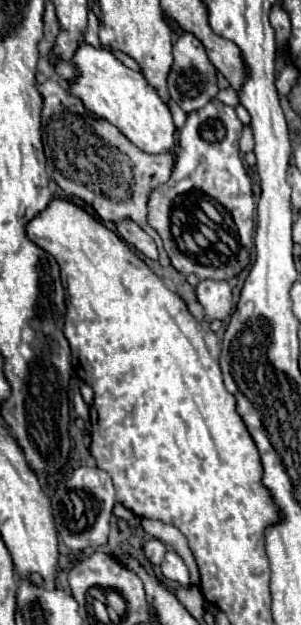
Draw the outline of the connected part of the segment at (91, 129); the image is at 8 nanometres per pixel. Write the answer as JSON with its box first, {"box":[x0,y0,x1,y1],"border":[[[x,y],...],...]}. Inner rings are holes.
{"box":[38,77,174,227],"border":[[[56,77],[38,85],[38,91],[44,99],[42,141],[50,177],[70,199],[80,199],[92,207],[102,221],[116,223],[130,217],[140,227],[150,227],[146,221],[148,197],[168,181],[174,167],[174,151],[162,155],[140,151],[114,125],[88,111]]]}

